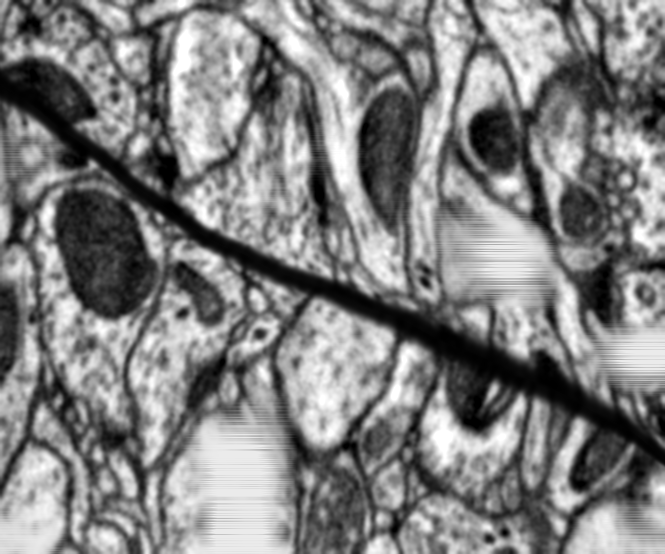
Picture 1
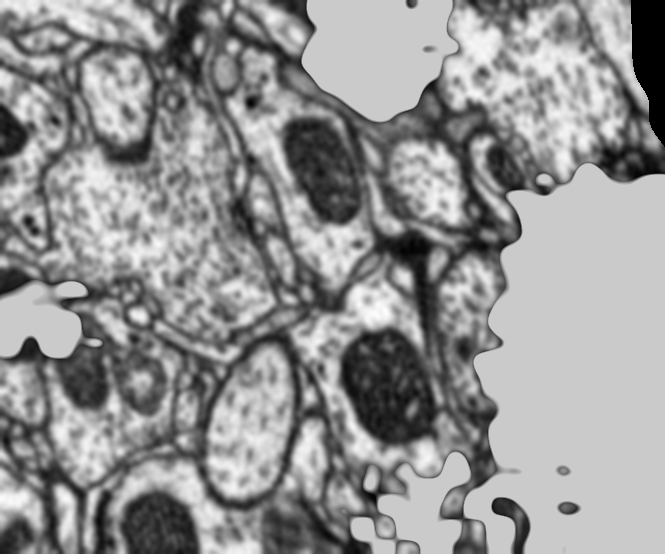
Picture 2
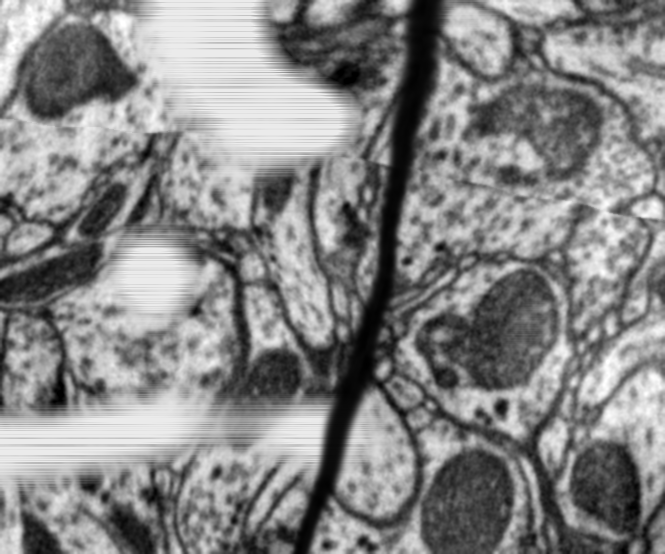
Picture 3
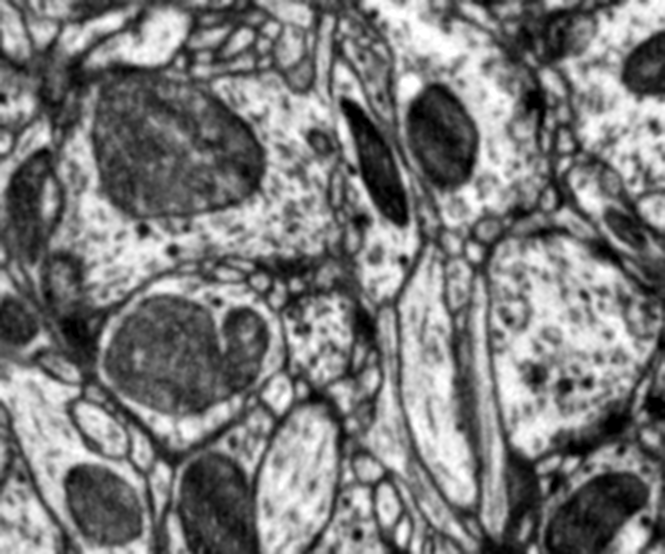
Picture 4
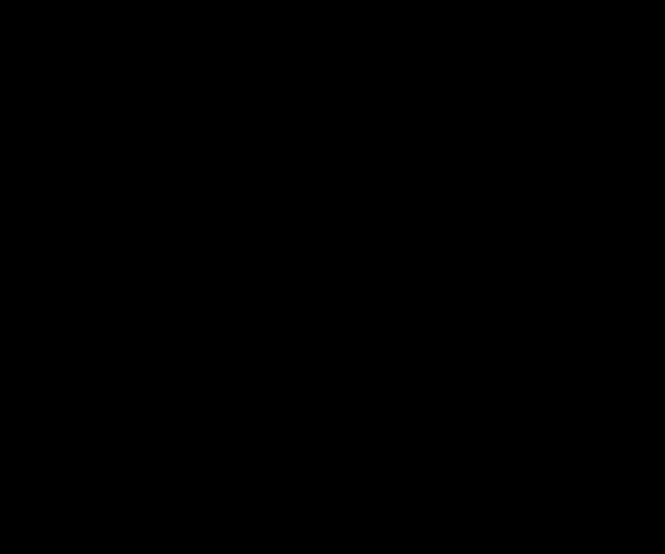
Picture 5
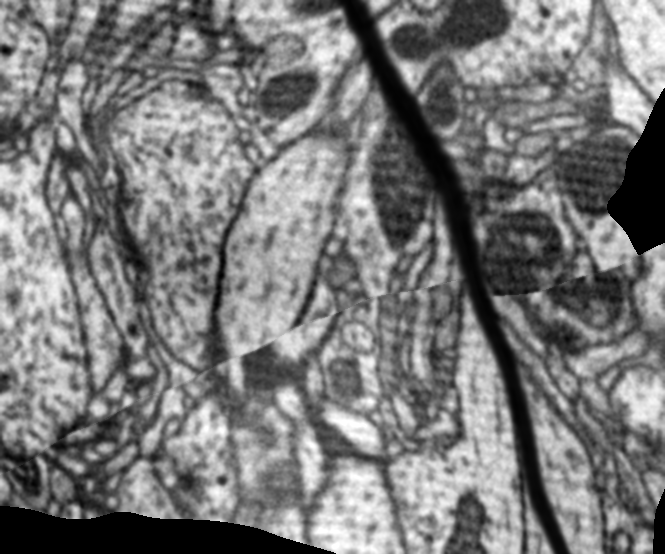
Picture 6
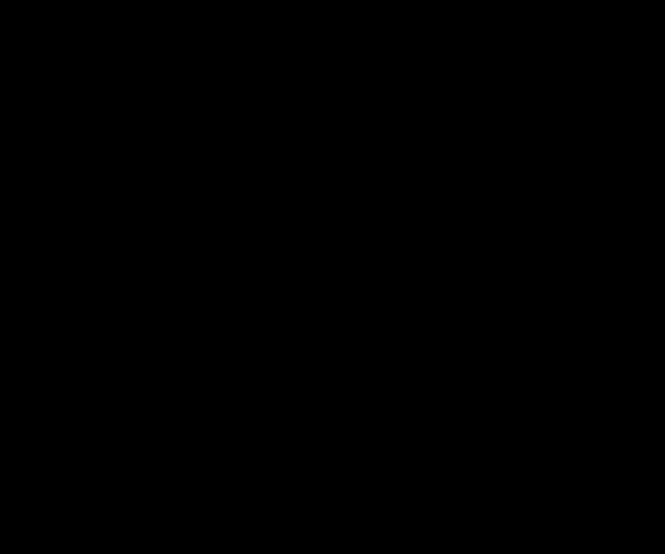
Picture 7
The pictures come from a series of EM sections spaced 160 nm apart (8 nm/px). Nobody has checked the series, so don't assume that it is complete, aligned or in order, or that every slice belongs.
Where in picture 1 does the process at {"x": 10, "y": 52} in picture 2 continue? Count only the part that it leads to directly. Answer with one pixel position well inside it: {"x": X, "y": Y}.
{"x": 133, "y": 54}

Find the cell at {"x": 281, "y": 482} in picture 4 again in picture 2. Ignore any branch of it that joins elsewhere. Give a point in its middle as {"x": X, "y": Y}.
{"x": 246, "y": 435}

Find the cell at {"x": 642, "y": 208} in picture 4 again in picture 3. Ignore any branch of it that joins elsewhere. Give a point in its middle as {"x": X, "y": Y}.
{"x": 29, "y": 237}

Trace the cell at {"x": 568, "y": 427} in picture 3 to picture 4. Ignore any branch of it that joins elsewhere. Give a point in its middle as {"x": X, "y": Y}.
{"x": 141, "y": 452}

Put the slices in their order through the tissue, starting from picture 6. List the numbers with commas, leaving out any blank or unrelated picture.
6, 1, 2, 3, 4

